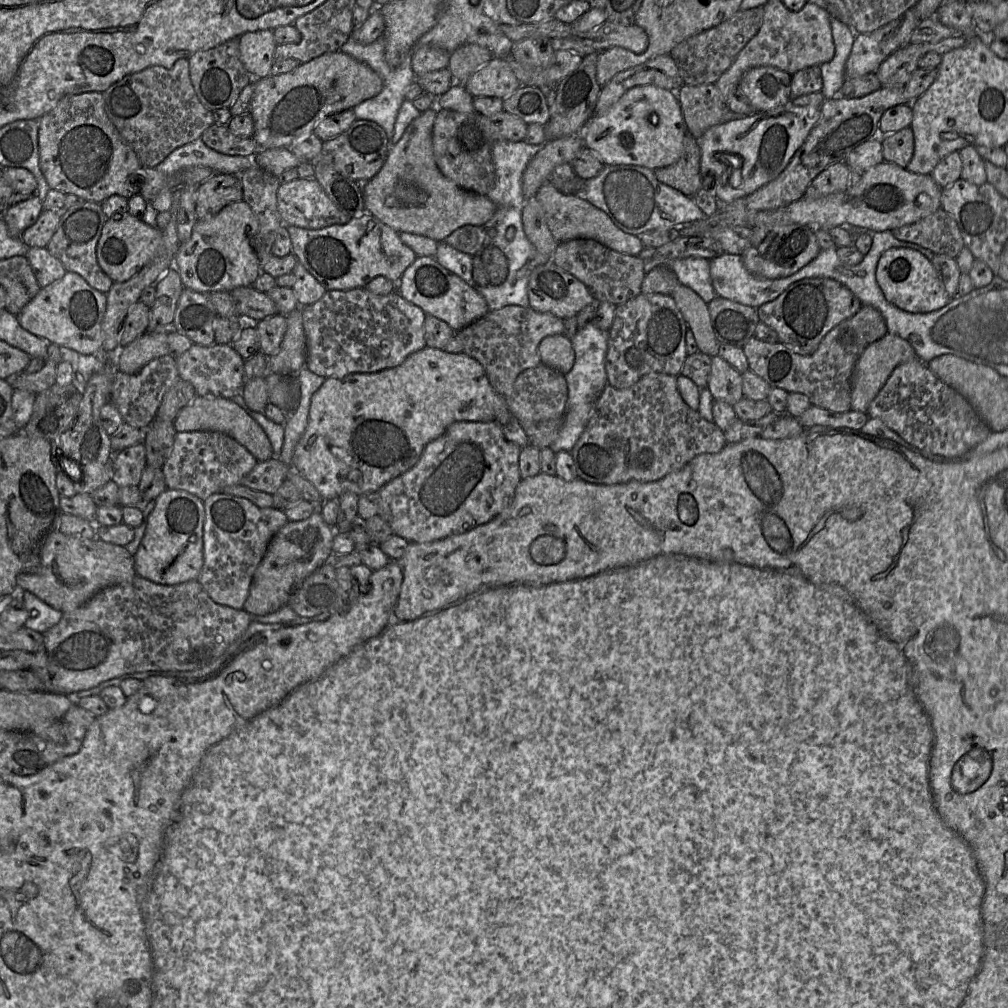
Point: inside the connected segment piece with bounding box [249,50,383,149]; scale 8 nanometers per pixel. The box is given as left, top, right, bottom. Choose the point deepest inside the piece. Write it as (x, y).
(286, 107)

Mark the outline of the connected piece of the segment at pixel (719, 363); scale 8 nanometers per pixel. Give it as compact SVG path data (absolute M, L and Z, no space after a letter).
M718 355L711 357L711 364L707 388L714 400L720 400L733 406L744 397L742 374Z

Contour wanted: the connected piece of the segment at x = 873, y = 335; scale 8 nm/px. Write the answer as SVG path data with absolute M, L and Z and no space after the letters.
M863 306L855 315L833 327L810 355L801 355L780 342L767 343L754 336L743 347L749 370L770 387L806 395L812 405L833 412L851 410L852 376L858 359L872 343L888 334L879 310Z

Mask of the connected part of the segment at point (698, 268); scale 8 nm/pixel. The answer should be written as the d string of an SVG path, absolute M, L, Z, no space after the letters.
M657 252L652 259L657 260L657 265L670 268L679 283L695 291L706 304L716 298L710 277L711 260L698 257L667 259L659 256Z

